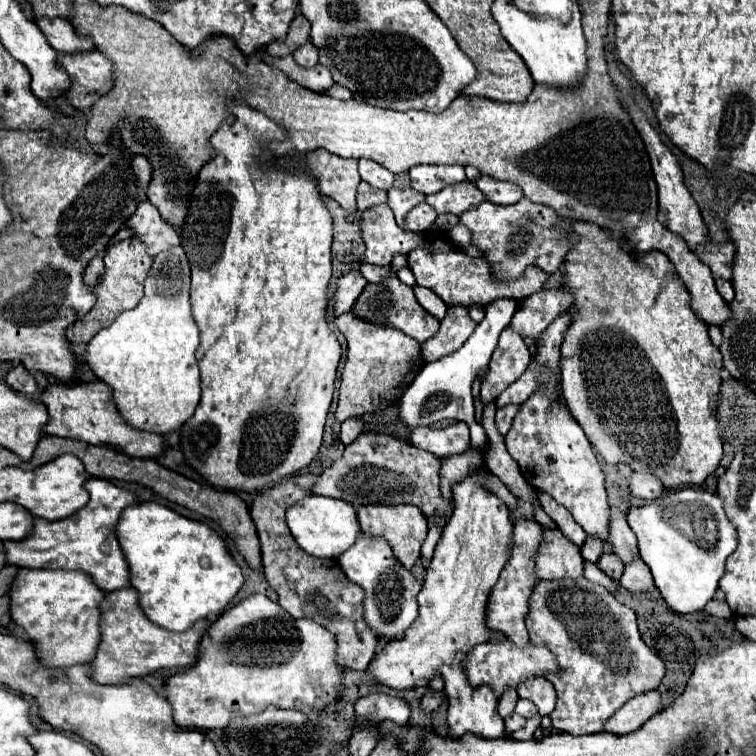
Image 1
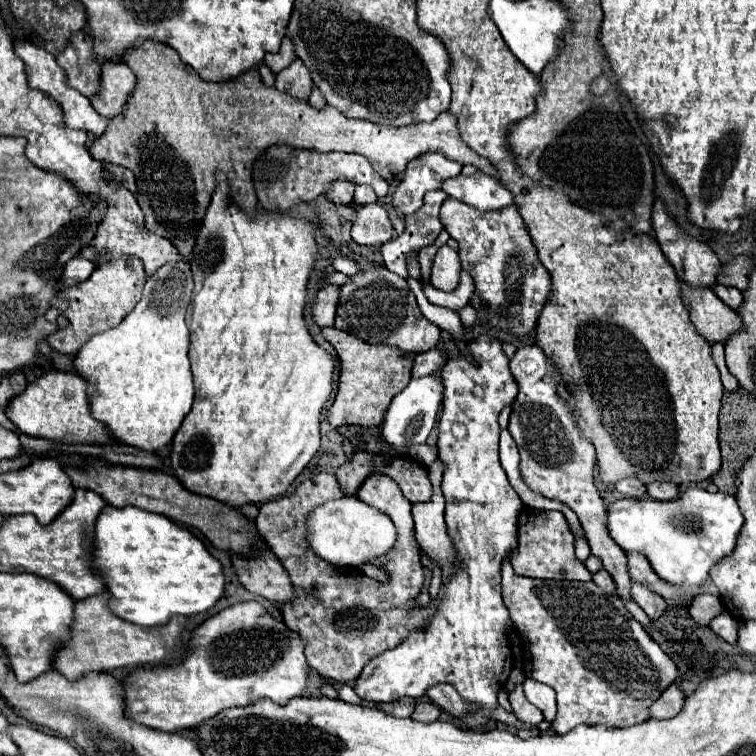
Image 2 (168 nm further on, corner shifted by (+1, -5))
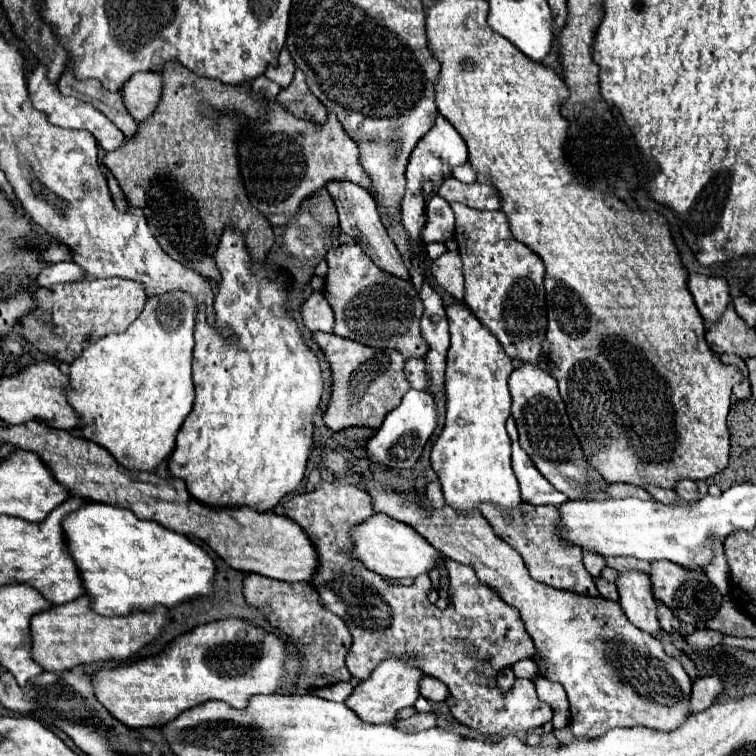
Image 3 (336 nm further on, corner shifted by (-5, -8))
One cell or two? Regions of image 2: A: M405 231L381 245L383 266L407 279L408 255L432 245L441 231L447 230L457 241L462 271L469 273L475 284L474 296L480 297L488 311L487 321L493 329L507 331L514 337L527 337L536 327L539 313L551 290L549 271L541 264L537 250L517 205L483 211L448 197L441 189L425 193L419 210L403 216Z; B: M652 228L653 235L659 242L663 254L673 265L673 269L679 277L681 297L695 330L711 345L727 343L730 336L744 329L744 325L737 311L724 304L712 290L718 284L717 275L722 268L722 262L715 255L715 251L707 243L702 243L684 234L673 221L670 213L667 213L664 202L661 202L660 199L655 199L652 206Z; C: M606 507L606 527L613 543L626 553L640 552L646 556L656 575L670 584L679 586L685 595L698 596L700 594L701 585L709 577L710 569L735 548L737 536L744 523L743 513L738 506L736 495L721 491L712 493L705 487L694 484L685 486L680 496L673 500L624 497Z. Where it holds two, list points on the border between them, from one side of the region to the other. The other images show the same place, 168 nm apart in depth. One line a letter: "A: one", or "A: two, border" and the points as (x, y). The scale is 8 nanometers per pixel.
A: two, border (448, 197), (440, 205), (439, 209), (439, 219), (444, 228)
B: two, border (681, 282), (693, 287), (709, 287), (711, 289)
C: one

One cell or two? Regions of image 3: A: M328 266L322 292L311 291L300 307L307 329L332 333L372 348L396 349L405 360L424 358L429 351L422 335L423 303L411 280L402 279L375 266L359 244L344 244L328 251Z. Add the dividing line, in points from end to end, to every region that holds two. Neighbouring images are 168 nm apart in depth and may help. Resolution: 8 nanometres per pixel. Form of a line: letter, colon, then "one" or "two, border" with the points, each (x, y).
A: two, border (322, 292), (333, 314), (334, 331)

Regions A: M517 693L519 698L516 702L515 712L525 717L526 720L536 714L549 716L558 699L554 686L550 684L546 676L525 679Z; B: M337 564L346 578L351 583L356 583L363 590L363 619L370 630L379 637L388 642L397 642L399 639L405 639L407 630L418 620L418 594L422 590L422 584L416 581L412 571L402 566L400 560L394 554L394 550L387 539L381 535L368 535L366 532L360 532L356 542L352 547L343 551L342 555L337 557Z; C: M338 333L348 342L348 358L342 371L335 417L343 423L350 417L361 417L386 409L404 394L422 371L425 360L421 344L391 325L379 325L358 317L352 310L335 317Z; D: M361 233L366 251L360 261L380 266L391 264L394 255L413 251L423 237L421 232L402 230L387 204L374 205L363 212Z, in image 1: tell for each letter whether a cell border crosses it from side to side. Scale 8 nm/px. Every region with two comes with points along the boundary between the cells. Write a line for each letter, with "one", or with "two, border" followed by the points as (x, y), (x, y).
A: two, border (519, 698), (531, 700), (538, 713)
B: one
C: one
D: one

